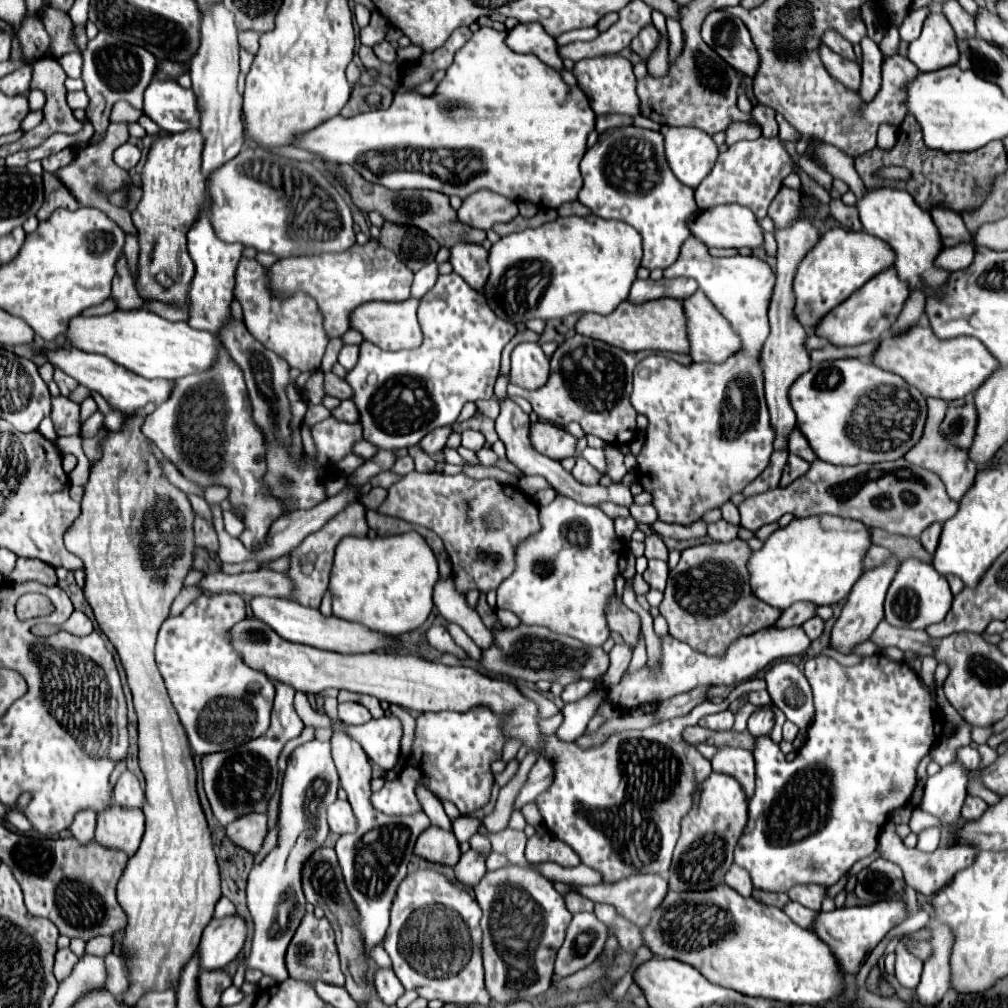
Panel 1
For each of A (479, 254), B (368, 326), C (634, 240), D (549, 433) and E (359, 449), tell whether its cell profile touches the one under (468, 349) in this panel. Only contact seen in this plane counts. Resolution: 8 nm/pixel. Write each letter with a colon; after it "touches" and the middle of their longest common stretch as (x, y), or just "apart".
A: touches (466, 283)
B: touches (402, 349)
C: touches (496, 313)
D: apart
E: touches (371, 443)

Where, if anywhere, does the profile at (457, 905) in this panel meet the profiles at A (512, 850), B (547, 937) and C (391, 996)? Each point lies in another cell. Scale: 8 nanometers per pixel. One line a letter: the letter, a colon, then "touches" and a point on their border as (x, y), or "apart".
A: apart
B: touches (480, 946)
C: touches (397, 978)

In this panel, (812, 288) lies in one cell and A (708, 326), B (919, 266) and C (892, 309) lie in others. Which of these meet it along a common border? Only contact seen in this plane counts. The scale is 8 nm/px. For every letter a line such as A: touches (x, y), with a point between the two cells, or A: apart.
A: apart
B: touches (885, 241)
C: touches (850, 295)

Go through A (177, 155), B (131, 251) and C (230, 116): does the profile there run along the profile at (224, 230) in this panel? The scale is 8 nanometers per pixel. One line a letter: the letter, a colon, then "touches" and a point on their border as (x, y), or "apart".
A: touches (206, 187)
B: apart
C: touches (226, 161)

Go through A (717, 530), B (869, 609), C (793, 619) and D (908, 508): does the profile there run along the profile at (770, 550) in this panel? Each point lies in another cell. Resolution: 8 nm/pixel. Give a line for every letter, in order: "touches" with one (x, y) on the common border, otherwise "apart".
A: apart
B: touches (853, 586)
C: touches (800, 601)
D: touches (837, 515)

